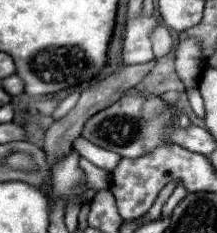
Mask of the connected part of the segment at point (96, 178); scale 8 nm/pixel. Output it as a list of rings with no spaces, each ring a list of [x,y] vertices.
[[[81,157],[81,169],[89,175],[89,180],[86,180],[85,187],[88,189],[94,189],[99,191],[109,188],[110,174],[103,169],[99,169],[93,165],[90,161]]]

